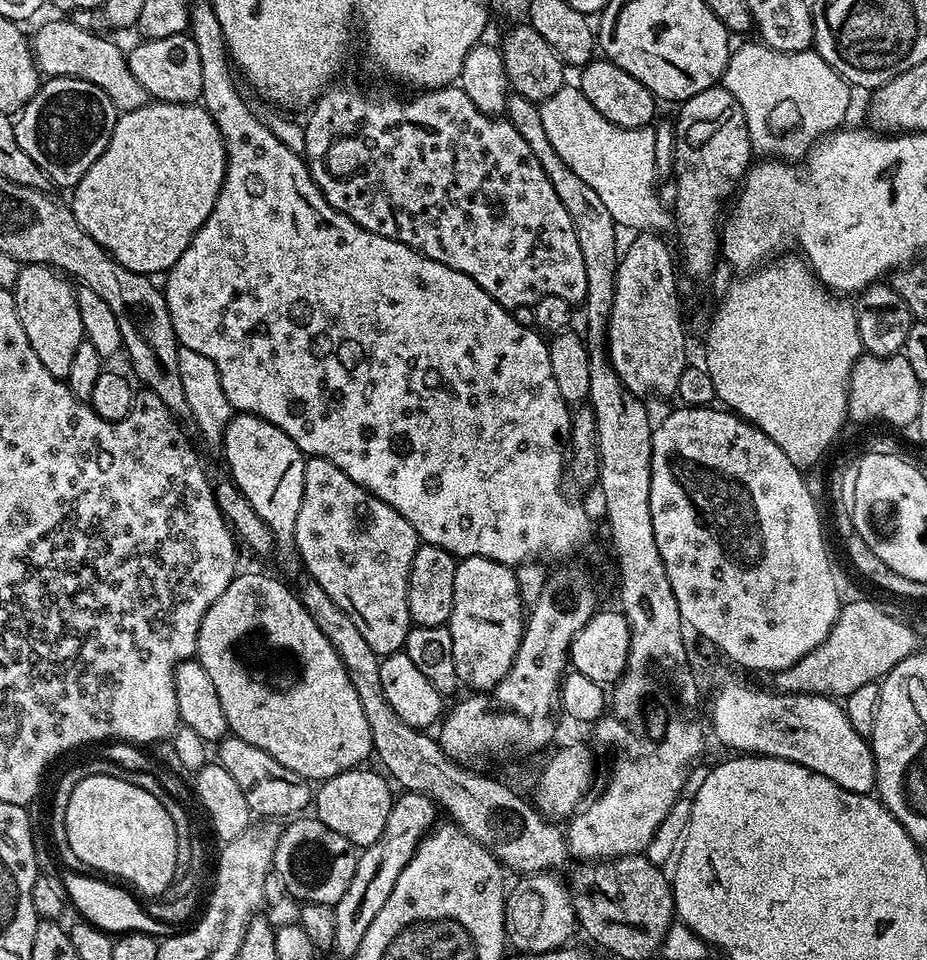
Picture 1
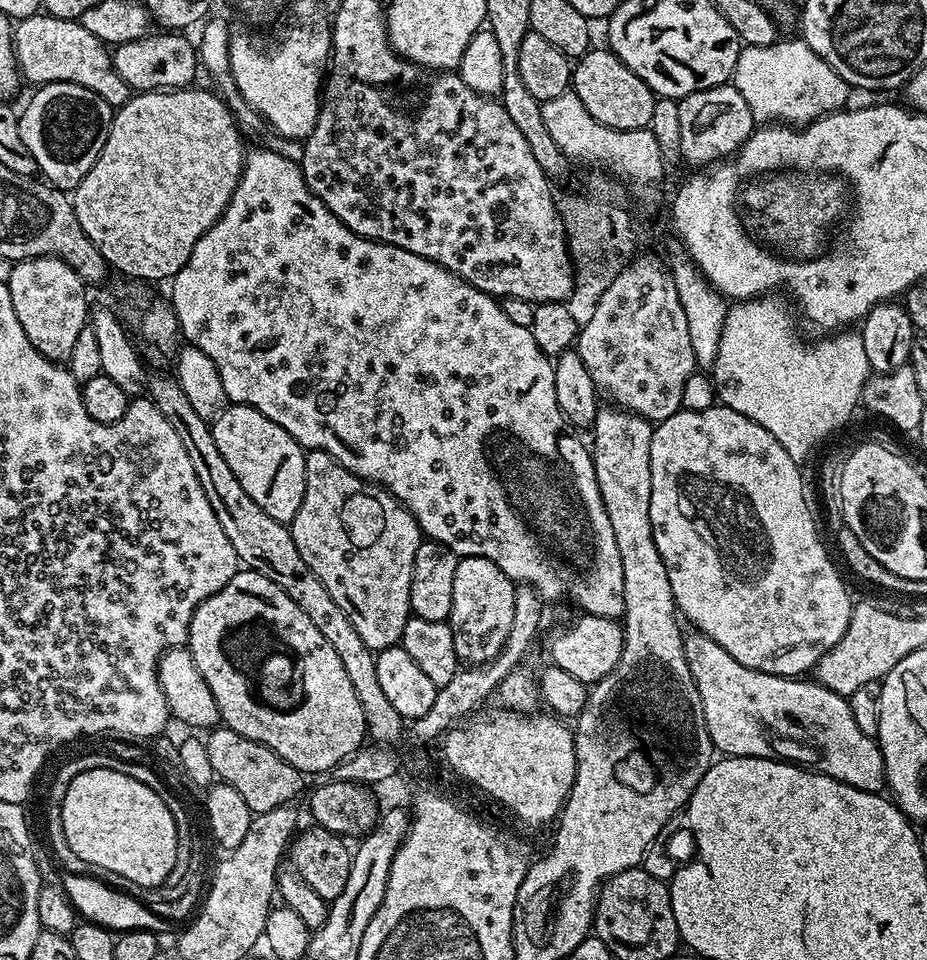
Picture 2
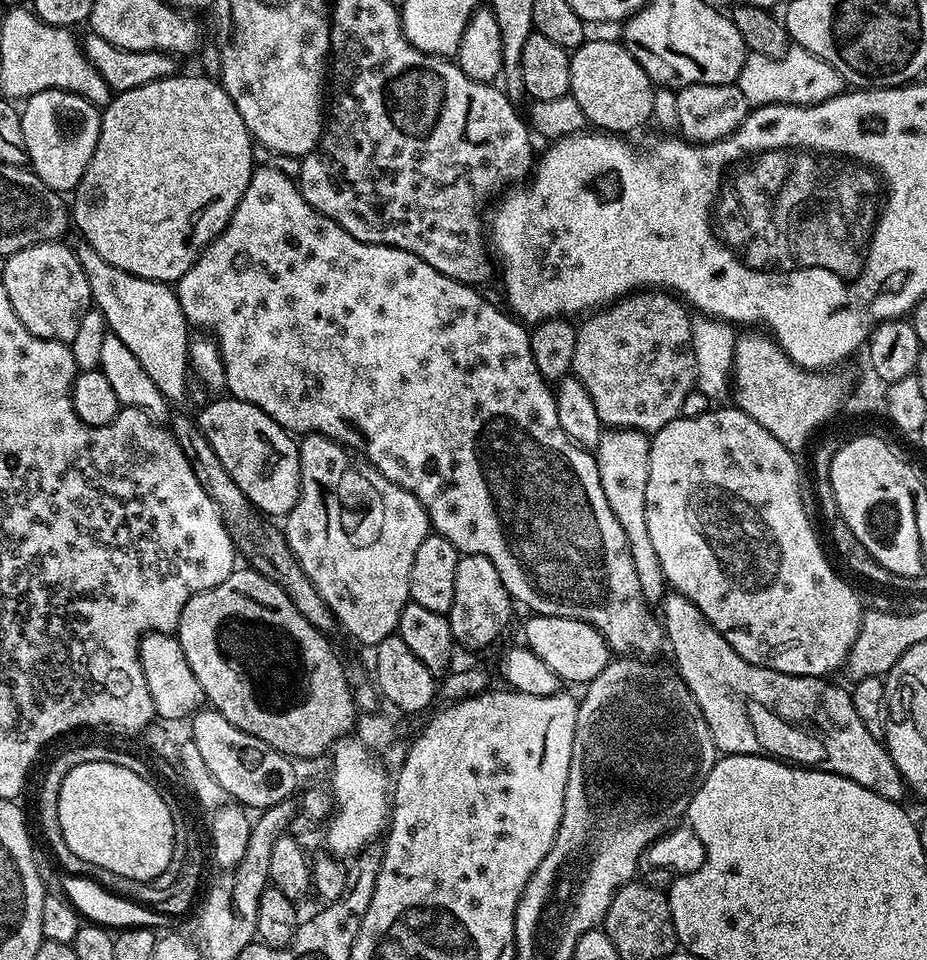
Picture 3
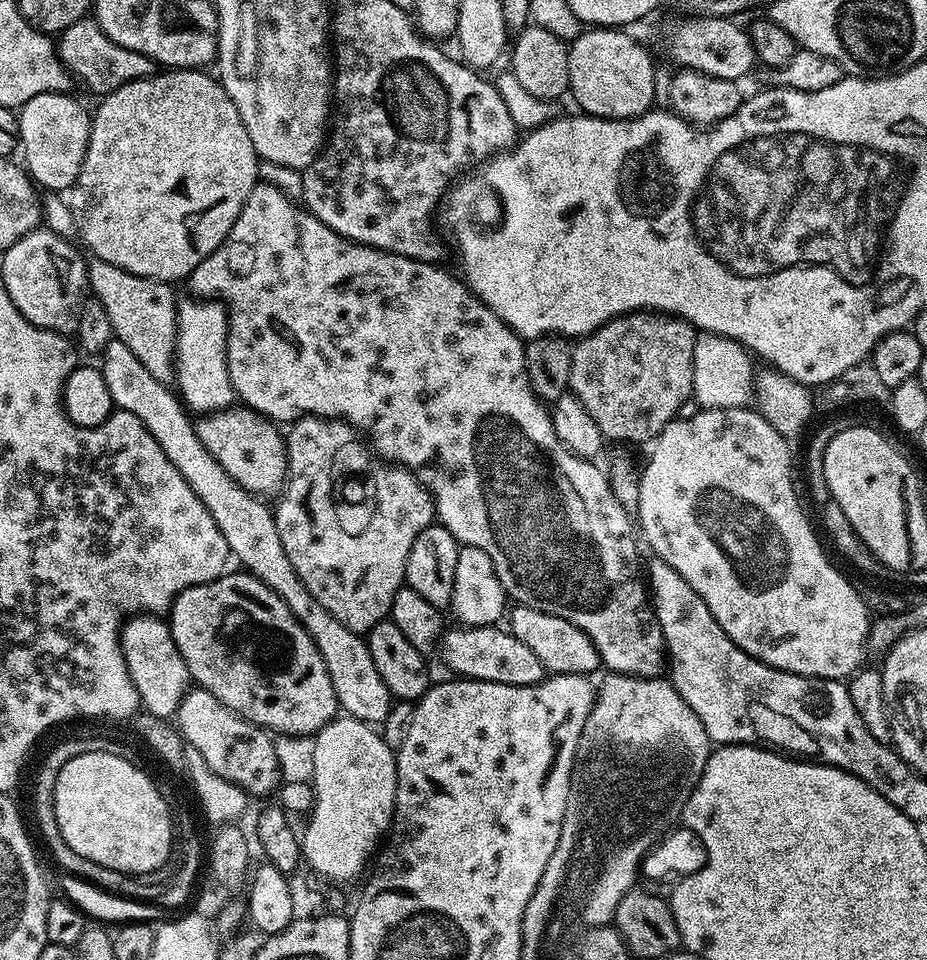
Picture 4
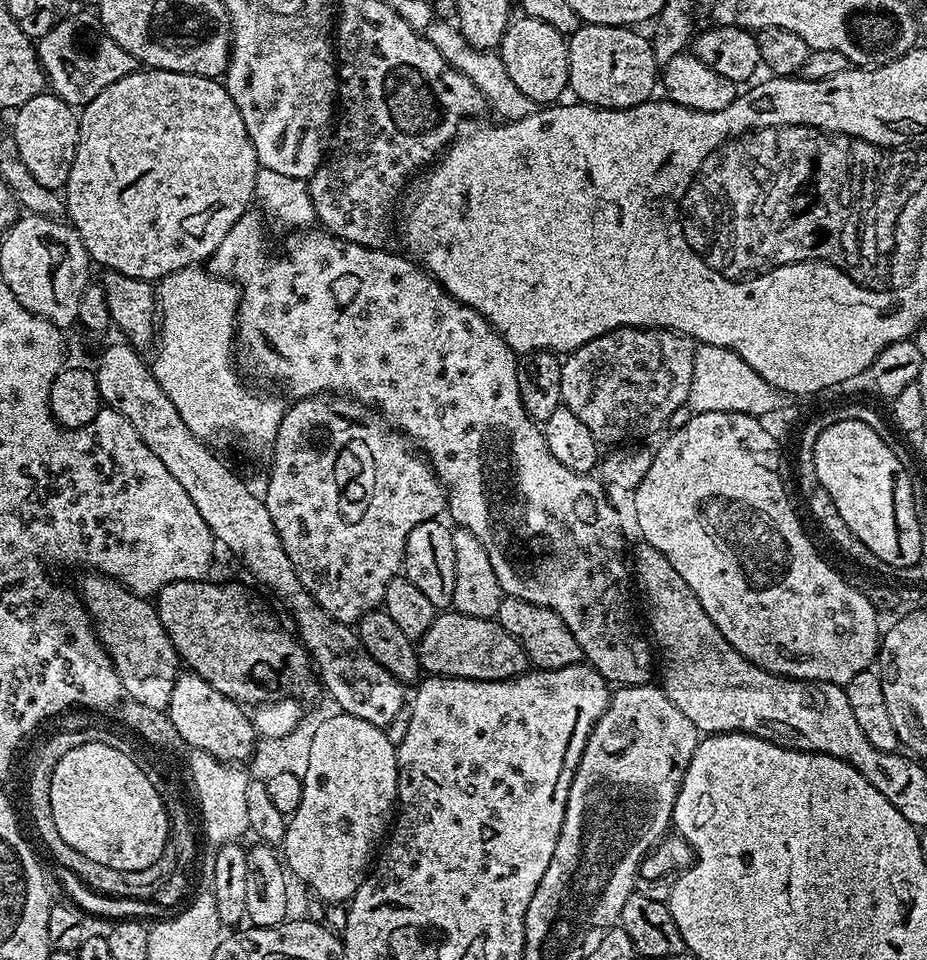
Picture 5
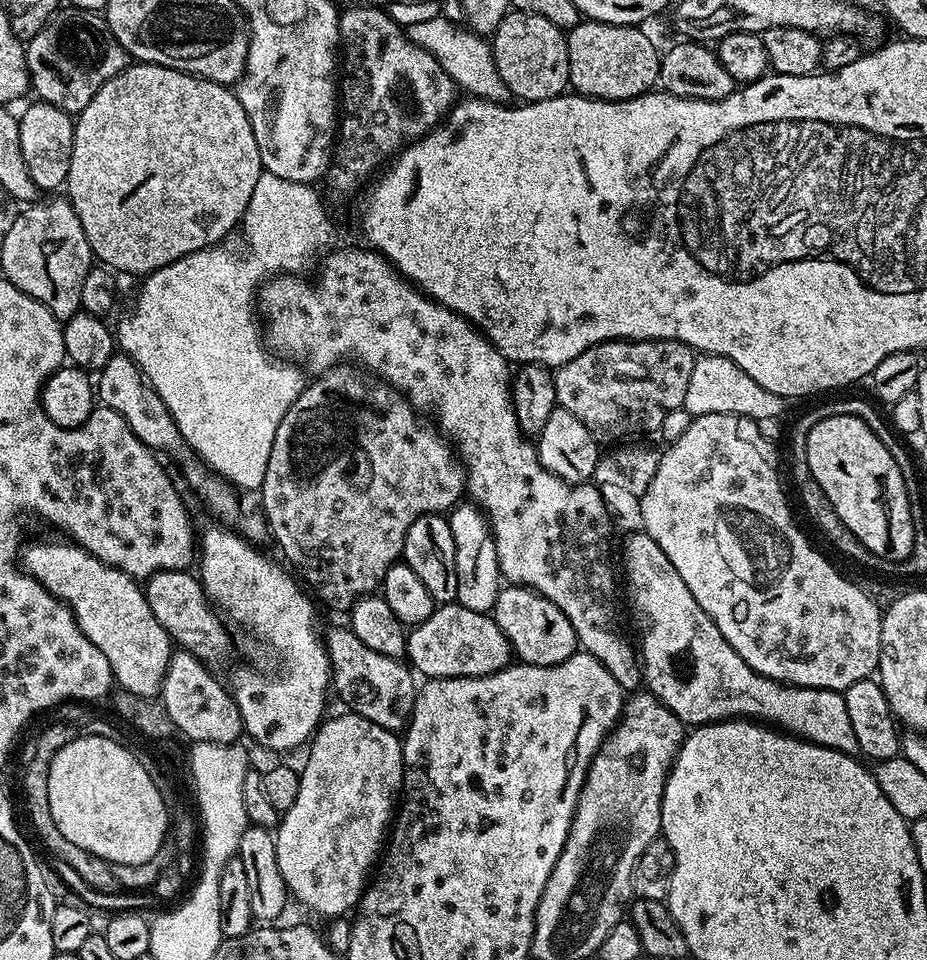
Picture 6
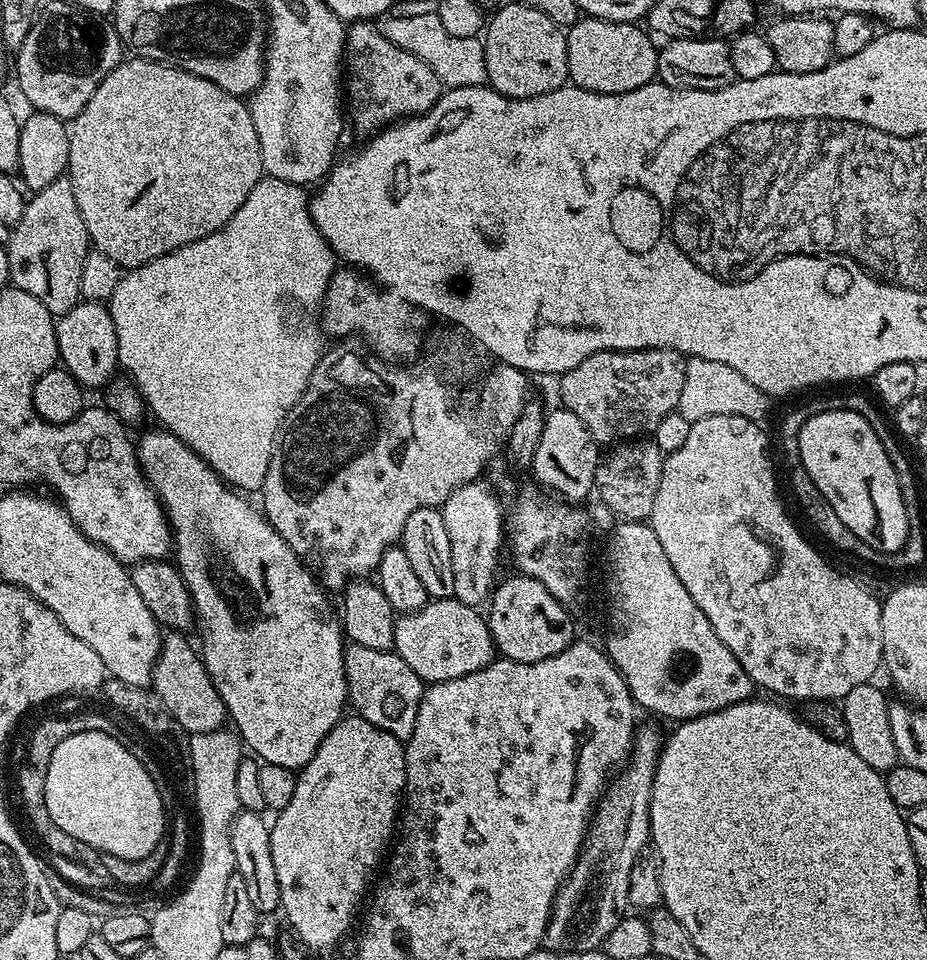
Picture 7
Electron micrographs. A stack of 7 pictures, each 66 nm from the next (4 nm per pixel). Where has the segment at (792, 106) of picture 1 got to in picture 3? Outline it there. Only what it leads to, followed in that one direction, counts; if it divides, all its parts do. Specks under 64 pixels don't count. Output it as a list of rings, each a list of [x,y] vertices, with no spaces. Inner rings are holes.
[[[789,46],[786,54],[767,56],[748,52],[740,71],[738,86],[749,105],[762,104],[817,104],[839,96],[845,91],[846,82],[830,62],[810,54],[810,50]]]

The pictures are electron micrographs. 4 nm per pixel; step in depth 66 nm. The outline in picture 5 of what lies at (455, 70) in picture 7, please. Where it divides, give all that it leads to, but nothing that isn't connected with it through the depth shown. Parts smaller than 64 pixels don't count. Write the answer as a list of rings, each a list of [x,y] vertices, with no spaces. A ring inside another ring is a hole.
[[[433,22],[428,27],[426,35],[428,41],[434,46],[434,50],[438,50],[438,54],[442,54],[442,58],[446,58],[446,62],[450,66],[454,66],[454,70],[466,74],[466,78],[470,78],[470,82],[474,82],[474,86],[478,86],[478,90],[484,95],[485,105],[489,109],[493,108],[500,115],[497,117],[501,121],[521,120],[533,112],[532,100],[526,98],[526,94],[522,94],[522,90],[518,90],[518,86],[514,86],[510,74],[506,74],[506,66],[502,62],[499,51],[479,52],[477,48],[470,46],[470,42],[466,42],[466,38],[455,23]]]

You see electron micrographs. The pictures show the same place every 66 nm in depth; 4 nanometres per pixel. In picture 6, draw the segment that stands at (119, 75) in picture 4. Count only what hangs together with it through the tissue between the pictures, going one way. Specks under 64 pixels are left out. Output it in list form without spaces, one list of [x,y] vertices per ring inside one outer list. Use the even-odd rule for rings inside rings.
[[[71,6],[61,7],[51,16],[34,34],[32,40],[27,41],[26,51],[28,53],[28,79],[31,91],[37,92],[39,99],[46,104],[58,106],[61,110],[69,114],[78,114],[98,94],[100,87],[110,78],[114,78],[118,73],[127,68],[130,63],[128,51],[114,38],[114,34],[108,29],[108,21],[99,12],[87,12],[81,8]]]

